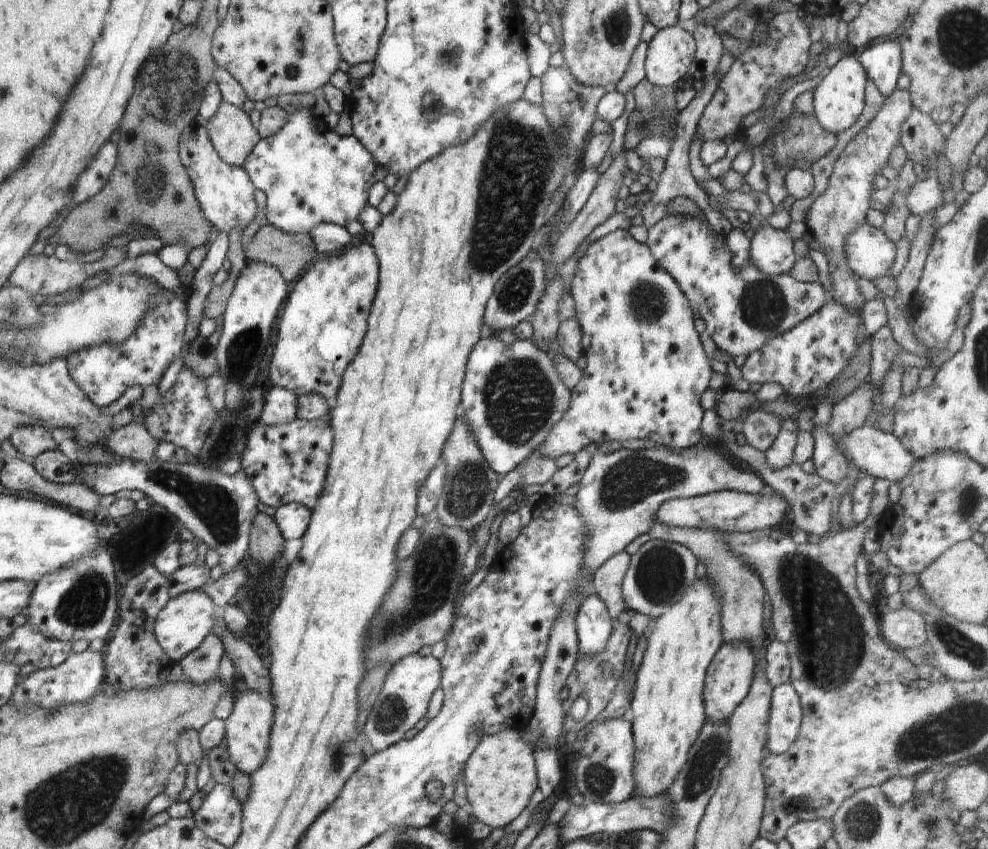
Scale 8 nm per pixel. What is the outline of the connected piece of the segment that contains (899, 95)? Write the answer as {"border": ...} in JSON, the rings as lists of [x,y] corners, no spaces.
{"border":[[[897,89],[885,98],[881,110],[867,124],[866,128],[861,130],[853,140],[845,147],[844,151],[839,155],[833,168],[833,173],[829,177],[828,186],[822,194],[820,194],[809,208],[806,214],[804,223],[807,230],[812,236],[820,242],[822,252],[826,254],[829,263],[829,274],[832,283],[831,300],[838,301],[843,305],[848,305],[850,308],[858,309],[861,312],[861,306],[865,302],[865,298],[858,288],[858,277],[852,276],[853,270],[848,266],[847,258],[845,257],[845,240],[849,234],[862,223],[866,222],[866,213],[870,206],[870,195],[874,190],[873,180],[877,174],[880,174],[880,168],[887,164],[890,151],[899,143],[899,132],[906,117],[913,109],[908,89]]]}

